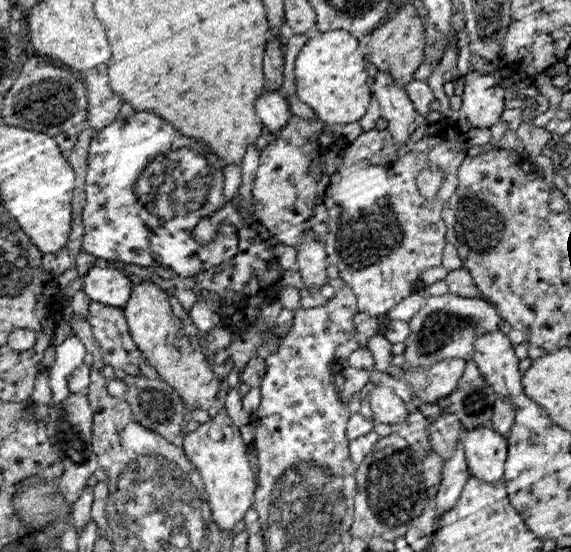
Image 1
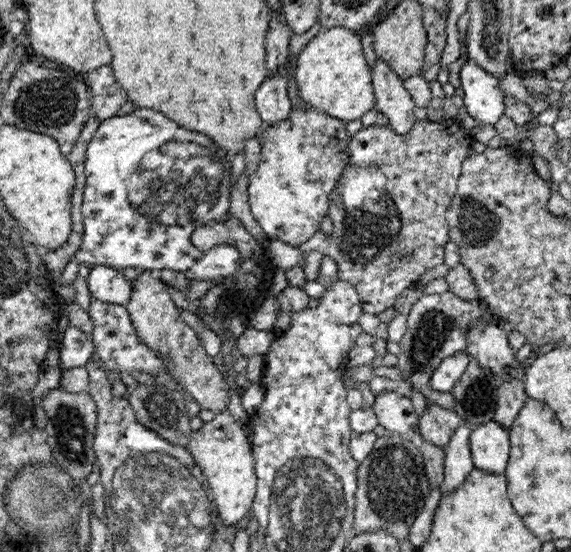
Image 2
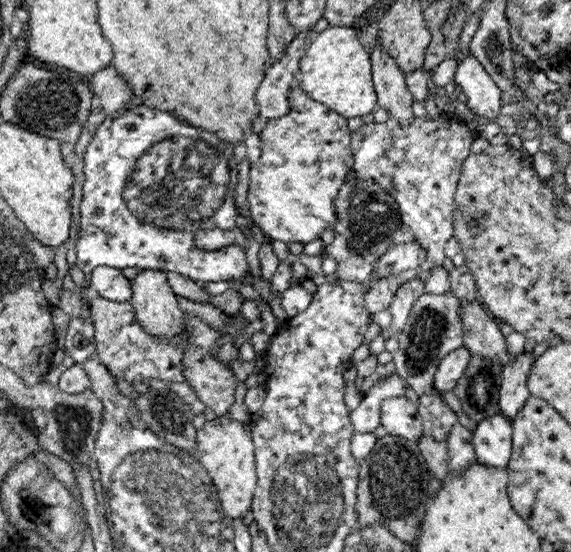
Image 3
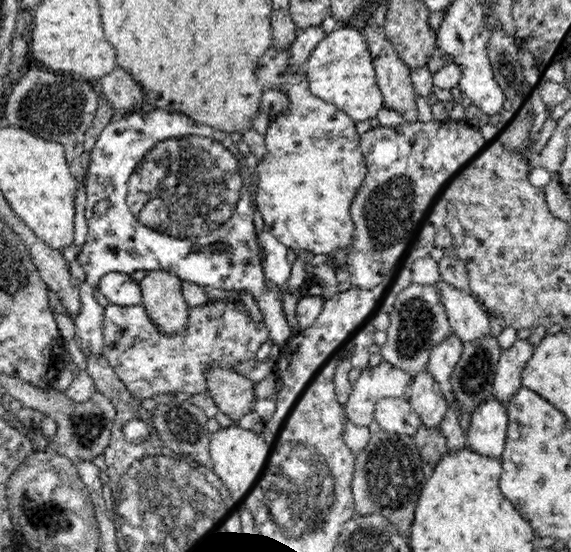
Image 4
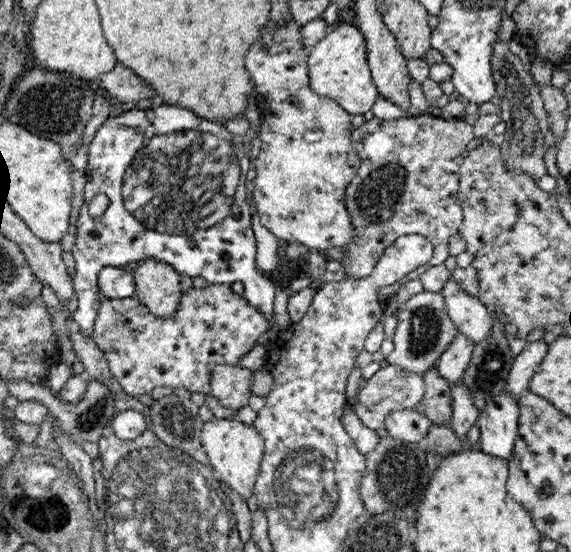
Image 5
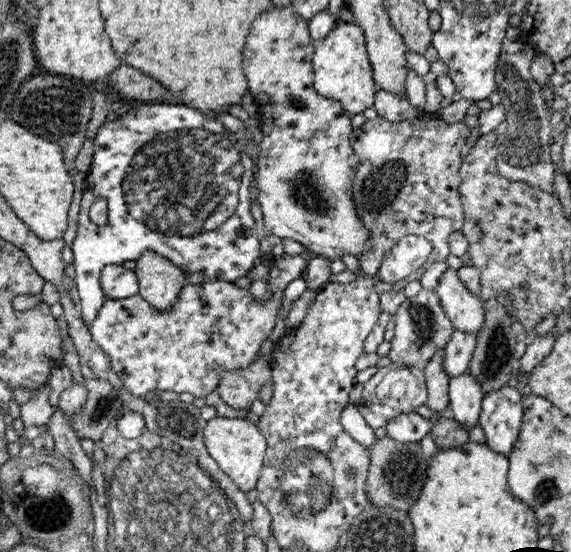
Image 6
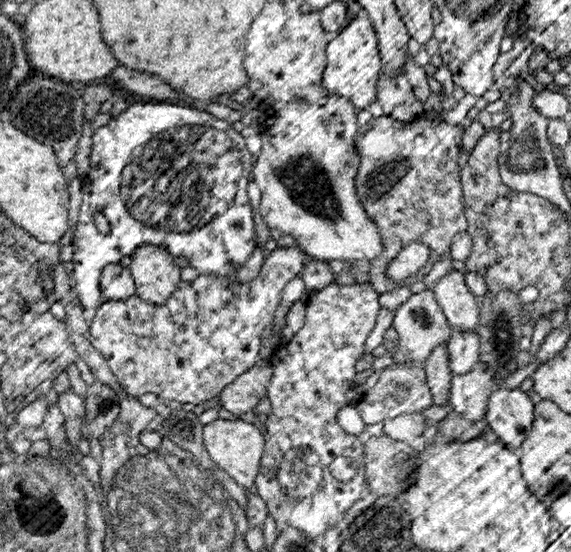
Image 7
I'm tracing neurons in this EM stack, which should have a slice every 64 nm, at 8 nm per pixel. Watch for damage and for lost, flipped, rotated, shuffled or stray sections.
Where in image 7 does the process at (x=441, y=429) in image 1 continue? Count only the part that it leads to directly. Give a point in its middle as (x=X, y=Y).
(x=437, y=367)

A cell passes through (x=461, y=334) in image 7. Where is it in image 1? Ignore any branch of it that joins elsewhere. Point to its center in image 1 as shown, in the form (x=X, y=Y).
(x=439, y=382)

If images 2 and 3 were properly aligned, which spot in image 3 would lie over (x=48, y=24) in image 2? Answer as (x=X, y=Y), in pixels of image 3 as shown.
(x=48, y=24)

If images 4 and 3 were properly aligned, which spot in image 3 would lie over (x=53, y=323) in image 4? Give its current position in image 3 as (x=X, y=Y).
(x=47, y=318)

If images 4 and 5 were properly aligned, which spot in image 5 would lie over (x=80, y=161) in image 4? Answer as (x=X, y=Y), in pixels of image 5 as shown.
(x=76, y=158)

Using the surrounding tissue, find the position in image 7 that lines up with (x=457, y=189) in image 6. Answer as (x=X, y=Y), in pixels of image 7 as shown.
(x=460, y=191)

